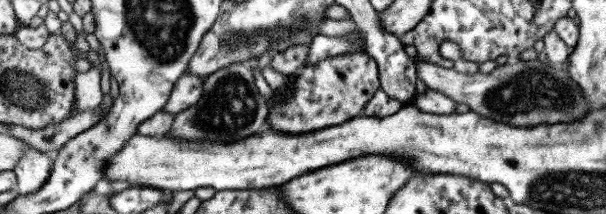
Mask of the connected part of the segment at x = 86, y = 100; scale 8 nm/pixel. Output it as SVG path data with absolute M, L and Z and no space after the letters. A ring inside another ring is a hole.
M91 64L85 72L75 74L75 110L73 115L81 111L89 110L98 106L101 102L102 93L99 88L99 70Z

